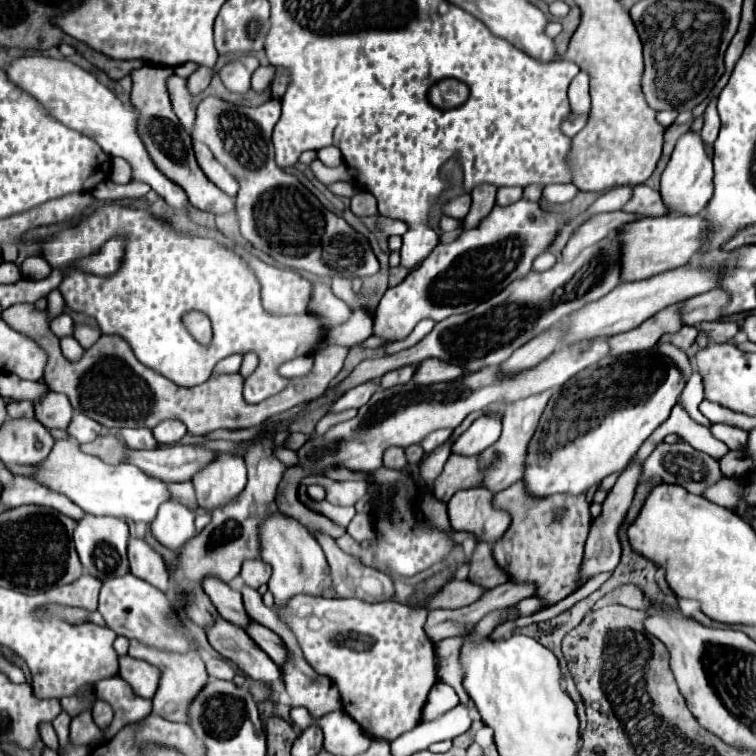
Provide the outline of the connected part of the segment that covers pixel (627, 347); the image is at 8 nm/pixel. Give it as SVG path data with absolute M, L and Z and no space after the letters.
M679 303L669 305L663 311L659 311L657 315L649 317L639 327L635 327L627 333L619 333L619 335L611 337L609 339L611 355L637 353L637 351L653 349L657 345L657 341L661 339L661 335L679 331L681 327L683 327L683 323L681 323L681 305Z

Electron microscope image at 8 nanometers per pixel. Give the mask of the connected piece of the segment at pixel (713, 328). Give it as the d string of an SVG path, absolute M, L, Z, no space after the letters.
M713 321L713 323L697 323L695 325L701 333L705 333L709 339L733 339L739 333L737 321Z

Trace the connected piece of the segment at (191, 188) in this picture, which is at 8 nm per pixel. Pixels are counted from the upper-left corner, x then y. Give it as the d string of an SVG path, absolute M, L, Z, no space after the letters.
M143 65L139 69L133 69L133 73L131 73L131 81L133 81L131 105L139 115L137 131L141 131L141 141L145 143L145 149L149 151L149 157L153 159L153 163L157 163L157 169L161 169L161 173L167 179L173 179L173 183L177 183L187 193L187 199L193 207L209 211L209 213L233 211L235 209L233 197L225 195L219 187L215 187L203 175L199 165L195 163L191 137L181 127L177 115L171 109L171 101L169 101L169 95L167 95L165 83L167 83L167 77L171 73L173 73L171 67L159 67L159 65L157 67L155 65Z

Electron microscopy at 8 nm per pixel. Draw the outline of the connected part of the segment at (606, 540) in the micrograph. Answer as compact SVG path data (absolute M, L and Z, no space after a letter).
M635 457L631 459L631 463L623 469L623 473L619 475L617 483L613 485L613 489L607 493L605 501L603 501L603 509L601 509L601 515L597 519L593 519L591 523L591 529L589 529L589 537L587 537L587 543L585 543L585 563L581 563L581 575L585 575L585 583L589 579L593 579L595 575L599 573L605 573L605 571L613 571L619 563L619 557L621 557L621 545L619 545L619 539L617 539L617 529L631 505L631 499L633 499L633 493L635 493L635 487L639 483L639 477L641 477L641 467L643 463L637 461Z

